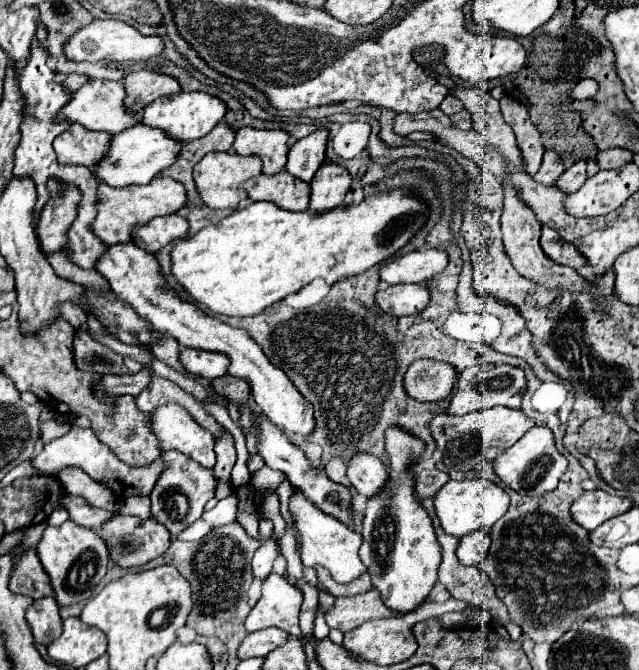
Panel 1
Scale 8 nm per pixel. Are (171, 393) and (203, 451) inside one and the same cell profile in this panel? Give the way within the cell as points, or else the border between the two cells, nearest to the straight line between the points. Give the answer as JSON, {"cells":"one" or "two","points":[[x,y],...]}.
{"cells":"two","points":[[150,414],[160,406],[168,404],[182,405],[194,417],[194,420],[201,427],[210,431],[216,439]]}

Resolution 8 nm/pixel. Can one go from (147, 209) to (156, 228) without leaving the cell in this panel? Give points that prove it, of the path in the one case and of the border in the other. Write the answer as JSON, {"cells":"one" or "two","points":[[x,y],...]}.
{"cells":"two","points":[[132,241],[131,233],[135,227],[144,225],[145,223],[149,223],[149,221],[151,219],[154,219],[155,217],[167,216],[177,213]]}

